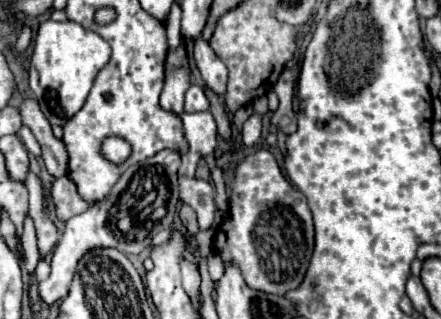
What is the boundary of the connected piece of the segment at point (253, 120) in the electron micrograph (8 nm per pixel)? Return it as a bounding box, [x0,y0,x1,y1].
[242,114,262,146]

